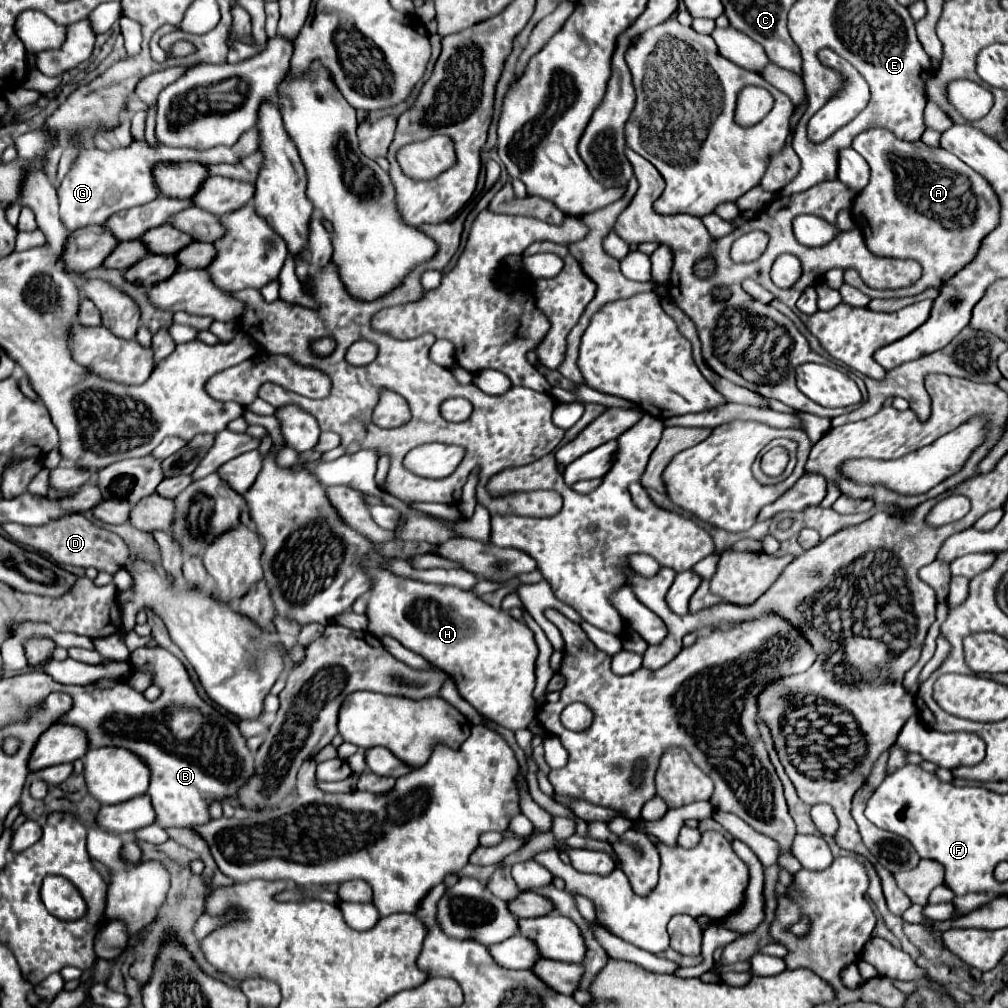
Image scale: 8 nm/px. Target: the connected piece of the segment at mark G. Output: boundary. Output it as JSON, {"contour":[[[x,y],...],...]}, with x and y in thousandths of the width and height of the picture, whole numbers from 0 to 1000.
{"contour":[[[249,128],[237,136],[231,146],[211,146],[201,152],[193,152],[191,148],[172,148],[164,144],[156,144],[154,148],[146,142],[132,140],[126,148],[100,150],[96,146],[82,146],[78,150],[76,160],[64,174],[57,195],[61,201],[61,219],[66,221],[70,229],[86,225],[86,223],[102,223],[110,213],[130,207],[136,203],[144,203],[158,195],[158,188],[154,184],[152,168],[156,162],[180,162],[180,160],[203,160],[203,162],[233,162],[241,156],[253,152],[257,148],[257,132]]]}

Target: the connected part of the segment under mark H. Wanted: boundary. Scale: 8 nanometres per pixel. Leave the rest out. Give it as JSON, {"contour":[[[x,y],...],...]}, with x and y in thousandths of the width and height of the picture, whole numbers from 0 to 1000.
{"contour":[[[373,547],[362,552],[358,560],[370,574],[364,600],[368,628],[392,632],[398,640],[439,664],[451,674],[455,689],[489,717],[505,725],[525,721],[531,713],[529,684],[535,644],[529,626],[519,616],[487,602],[469,586],[394,572],[376,563]]]}

